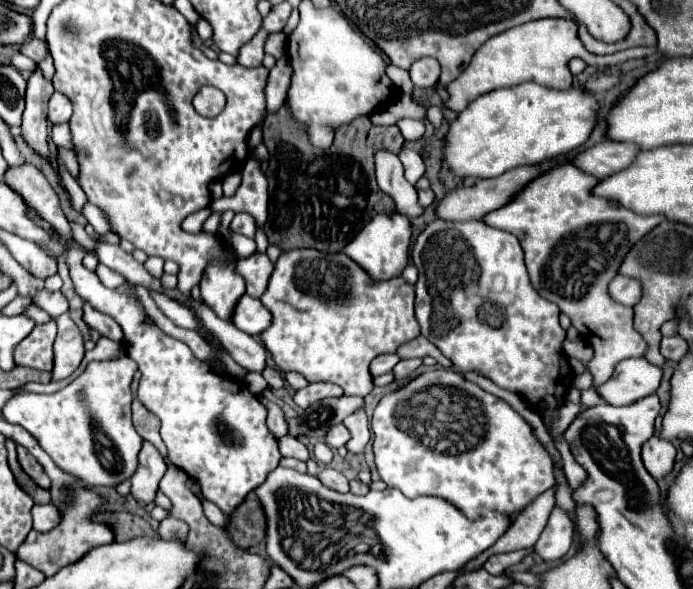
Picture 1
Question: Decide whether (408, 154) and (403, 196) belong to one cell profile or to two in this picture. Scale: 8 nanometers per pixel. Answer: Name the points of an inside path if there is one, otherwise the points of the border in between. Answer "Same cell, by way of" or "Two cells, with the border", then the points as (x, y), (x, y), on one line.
Two cells, with the border (398, 154), (399, 159), (403, 164), (404, 176), (407, 178), (407, 181), (409, 181), (409, 183), (414, 184)

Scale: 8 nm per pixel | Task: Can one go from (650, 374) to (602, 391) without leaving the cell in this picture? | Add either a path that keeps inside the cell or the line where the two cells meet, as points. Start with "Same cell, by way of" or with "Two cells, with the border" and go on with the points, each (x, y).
Same cell, by way of (639, 374)

